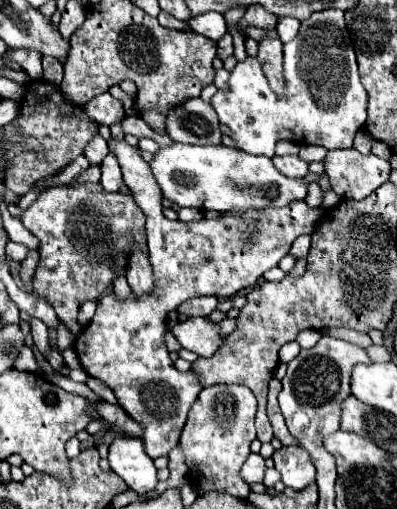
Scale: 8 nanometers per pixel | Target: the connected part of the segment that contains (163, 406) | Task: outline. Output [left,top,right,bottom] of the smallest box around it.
[74,139,322,459]

